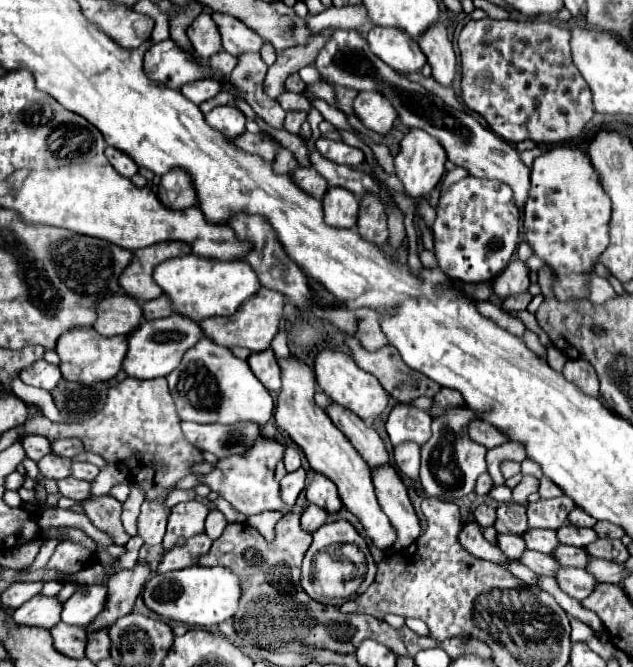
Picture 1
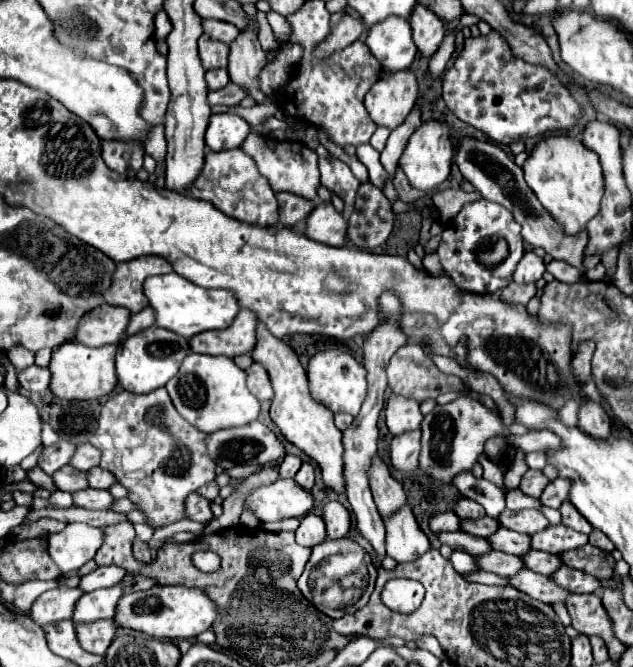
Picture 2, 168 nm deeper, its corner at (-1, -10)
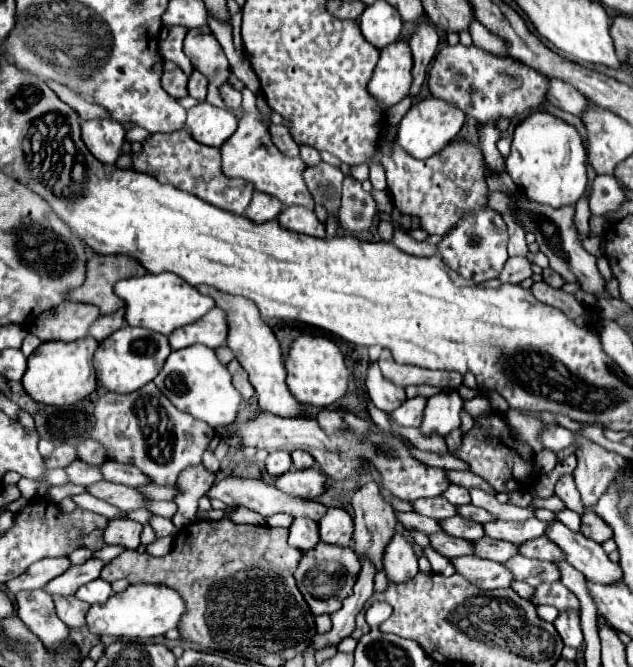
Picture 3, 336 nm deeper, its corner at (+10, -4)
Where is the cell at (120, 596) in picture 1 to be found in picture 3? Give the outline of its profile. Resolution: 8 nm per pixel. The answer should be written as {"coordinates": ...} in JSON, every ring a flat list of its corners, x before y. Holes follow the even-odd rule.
{"coordinates":[[113,519,105,529,105,541,121,547,139,547,139,533,143,525,129,519]]}

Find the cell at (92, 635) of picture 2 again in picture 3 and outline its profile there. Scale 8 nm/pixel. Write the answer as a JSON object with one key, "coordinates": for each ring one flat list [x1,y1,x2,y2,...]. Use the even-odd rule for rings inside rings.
{"coordinates":[[55,597,55,609,59,619,69,629,85,627,85,615,89,611,89,605,85,605,83,601,77,601,77,597]]}

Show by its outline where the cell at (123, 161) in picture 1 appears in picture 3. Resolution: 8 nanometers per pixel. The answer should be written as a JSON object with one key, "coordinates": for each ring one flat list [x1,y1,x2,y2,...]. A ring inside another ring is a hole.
{"coordinates":[[113,119,81,121,81,133,85,145,101,163,115,163,125,143,125,129]]}

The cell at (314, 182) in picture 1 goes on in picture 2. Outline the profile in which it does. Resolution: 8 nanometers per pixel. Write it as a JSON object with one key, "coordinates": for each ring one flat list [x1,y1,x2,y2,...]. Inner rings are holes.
{"coordinates":[[276,193,276,201,280,203,280,223,290,227,304,221,308,213,314,209,312,201,292,193]]}

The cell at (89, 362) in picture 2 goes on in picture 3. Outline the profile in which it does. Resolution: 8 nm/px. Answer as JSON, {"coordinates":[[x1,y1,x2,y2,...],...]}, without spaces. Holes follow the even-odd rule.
{"coordinates":[[91,335,77,339,73,343,65,341,45,341,27,359,27,373,21,379,25,391,39,403,47,405,69,405,85,399,97,387,97,373,93,367,93,353,99,341]]}

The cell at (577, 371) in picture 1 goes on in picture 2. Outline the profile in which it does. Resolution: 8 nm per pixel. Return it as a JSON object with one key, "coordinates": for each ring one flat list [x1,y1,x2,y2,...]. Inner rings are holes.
{"coordinates":[[586,399,580,405,578,427,580,431,592,435,594,439,610,439,610,419,598,401]]}

